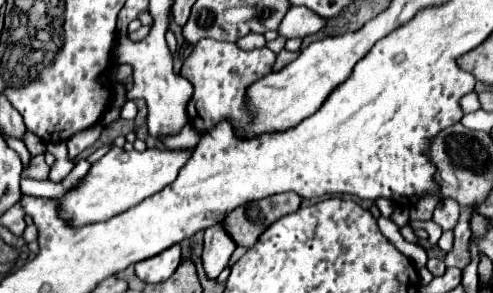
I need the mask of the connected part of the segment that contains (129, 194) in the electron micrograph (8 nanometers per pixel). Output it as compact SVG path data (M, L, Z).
M112 147L100 163L94 163L82 185L74 191L70 191L64 199L60 199L62 215L68 219L72 225L84 225L84 223L96 223L96 221L106 221L142 199L154 195L156 191L164 189L170 185L178 171L184 167L184 163L190 159L192 151L172 151L172 149L146 149L142 153L130 151L126 153L120 147Z

